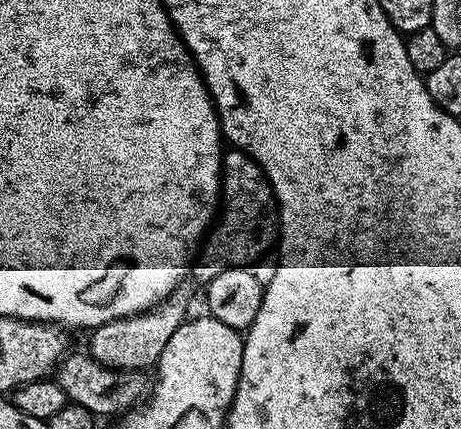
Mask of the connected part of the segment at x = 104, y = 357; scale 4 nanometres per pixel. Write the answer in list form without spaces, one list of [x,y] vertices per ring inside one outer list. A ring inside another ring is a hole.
[[[174,289],[168,298],[164,298],[158,306],[144,314],[132,314],[126,318],[116,318],[107,324],[98,326],[88,335],[88,354],[105,366],[118,368],[156,367],[159,356],[163,356],[163,348],[167,348],[167,340],[175,336],[175,332],[186,321],[189,310],[189,298],[183,291]]]

